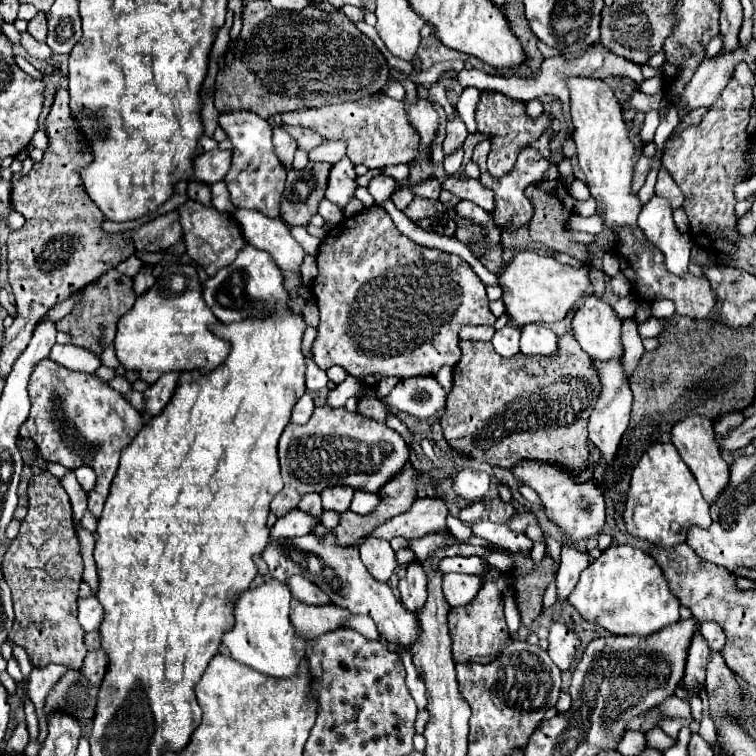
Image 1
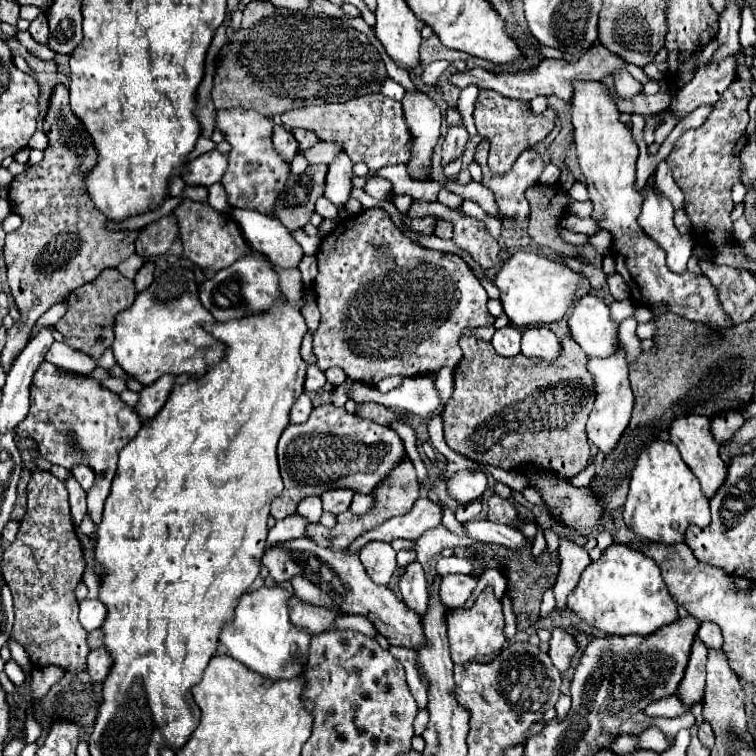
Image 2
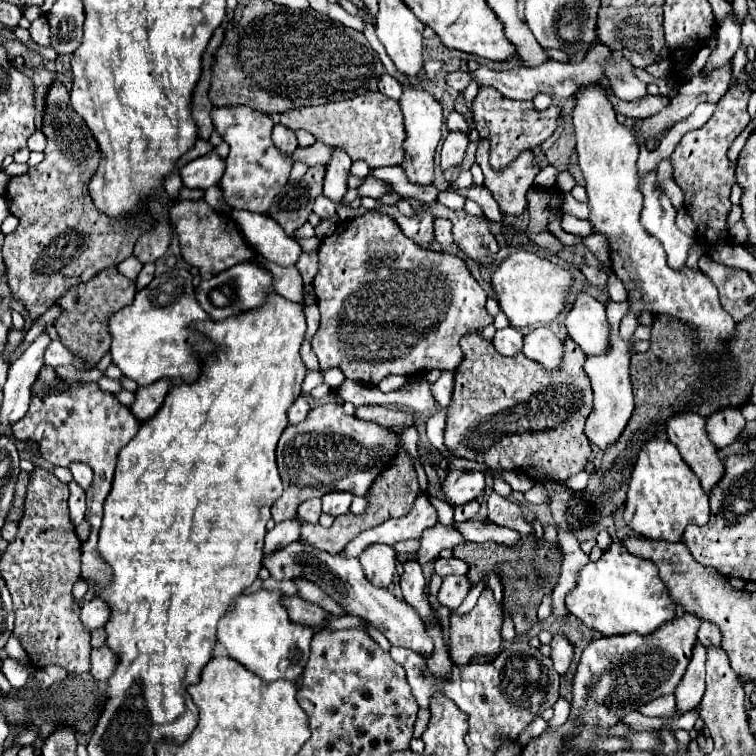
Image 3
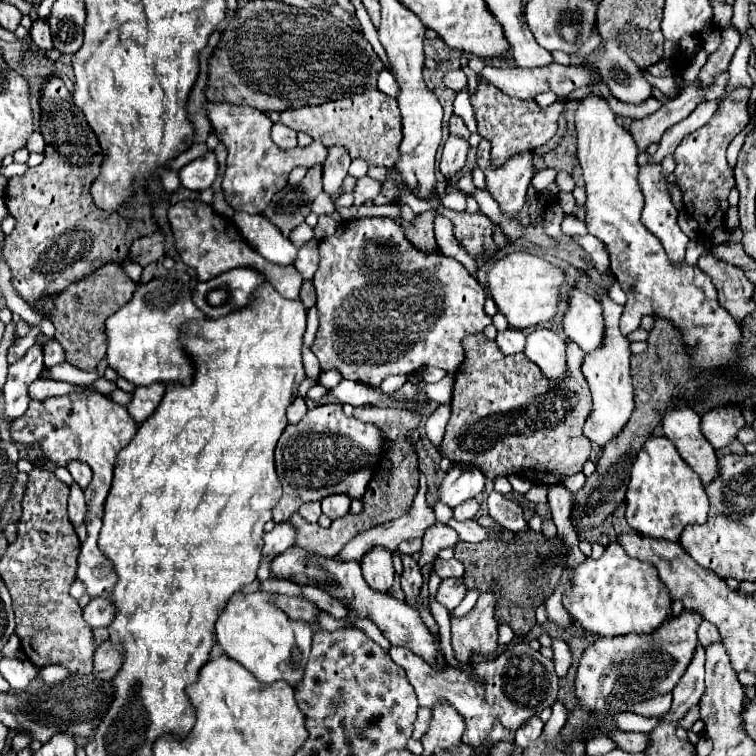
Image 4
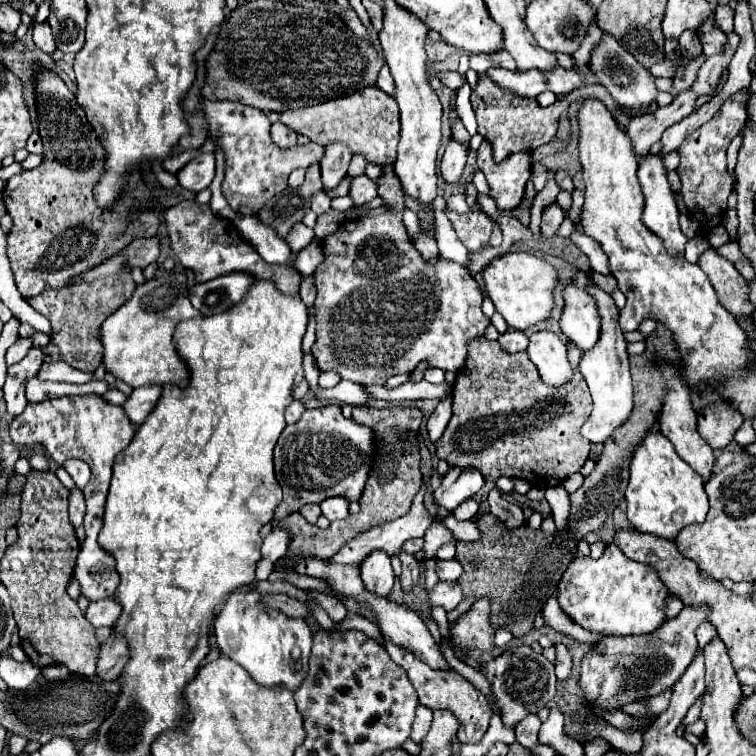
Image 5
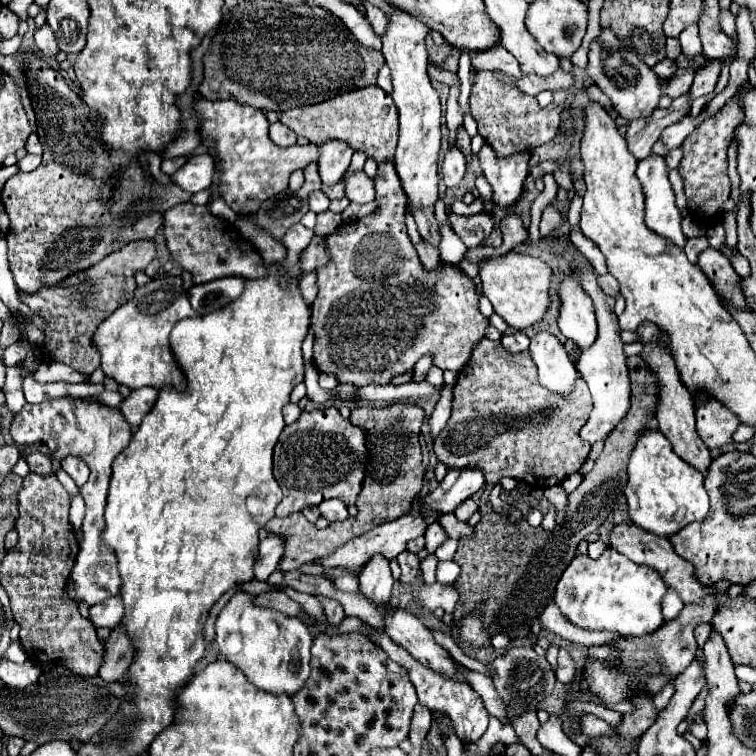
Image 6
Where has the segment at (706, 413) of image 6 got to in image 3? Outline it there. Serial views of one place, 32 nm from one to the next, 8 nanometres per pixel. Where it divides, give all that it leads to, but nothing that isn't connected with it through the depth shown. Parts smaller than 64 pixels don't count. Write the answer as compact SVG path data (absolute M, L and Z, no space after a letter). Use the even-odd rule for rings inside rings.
M738 408L718 410L706 416L706 434L716 448L724 448L732 444L744 426L746 426L746 420Z

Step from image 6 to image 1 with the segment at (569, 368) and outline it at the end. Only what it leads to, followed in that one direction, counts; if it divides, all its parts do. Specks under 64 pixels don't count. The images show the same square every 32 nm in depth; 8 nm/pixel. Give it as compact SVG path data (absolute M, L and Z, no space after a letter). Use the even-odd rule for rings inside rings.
M528 324L522 328L520 338L520 352L526 356L554 356L558 350L558 338L556 334L542 324Z

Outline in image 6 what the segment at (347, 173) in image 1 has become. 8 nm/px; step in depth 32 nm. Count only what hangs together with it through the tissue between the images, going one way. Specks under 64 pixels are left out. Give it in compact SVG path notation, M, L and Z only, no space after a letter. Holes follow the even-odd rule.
M326 140L318 148L320 148L318 172L322 182L324 184L340 182L350 166L350 158L354 150L346 142L338 142L338 140Z

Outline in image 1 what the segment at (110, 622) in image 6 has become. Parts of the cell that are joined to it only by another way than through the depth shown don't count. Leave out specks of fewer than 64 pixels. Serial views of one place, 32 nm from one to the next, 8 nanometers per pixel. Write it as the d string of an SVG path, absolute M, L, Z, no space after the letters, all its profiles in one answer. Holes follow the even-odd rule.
M86 598L78 600L78 620L84 632L98 630L102 620L104 620L104 608L96 598Z

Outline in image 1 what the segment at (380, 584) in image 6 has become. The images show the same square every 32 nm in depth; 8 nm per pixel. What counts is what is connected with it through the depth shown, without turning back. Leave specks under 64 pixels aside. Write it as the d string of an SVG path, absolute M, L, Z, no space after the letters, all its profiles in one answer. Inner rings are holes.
M368 538L364 544L360 544L360 558L378 582L388 582L398 566L390 542L378 538Z

